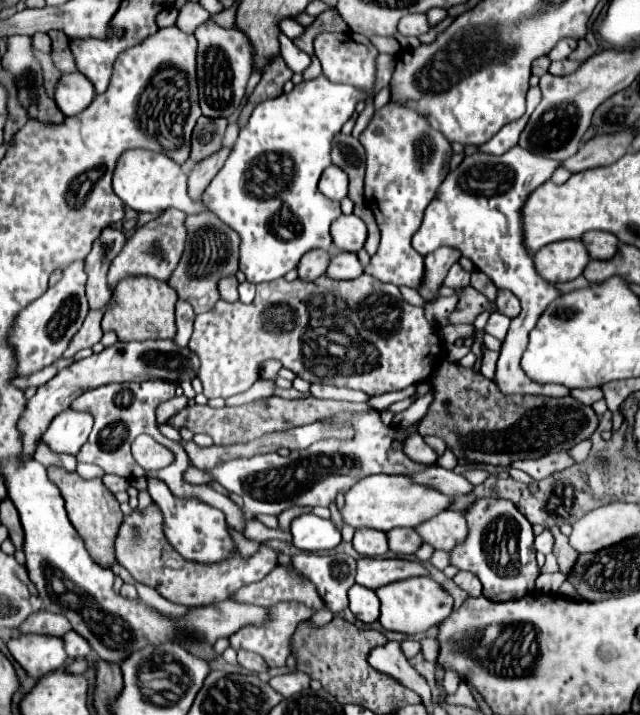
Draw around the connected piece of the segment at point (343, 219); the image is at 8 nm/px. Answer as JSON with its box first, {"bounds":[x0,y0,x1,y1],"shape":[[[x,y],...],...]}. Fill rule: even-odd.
{"bounds":[331,214,367,252],"shape":[[[341,214],[333,224],[331,224],[331,238],[333,244],[339,250],[345,252],[357,252],[363,248],[365,238],[367,238],[367,228],[365,222],[361,218],[357,218],[355,214]]]}

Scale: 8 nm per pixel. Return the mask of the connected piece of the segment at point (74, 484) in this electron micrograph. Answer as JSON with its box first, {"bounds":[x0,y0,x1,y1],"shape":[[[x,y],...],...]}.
{"bounds":[47,468,123,568],"shape":[[[49,468],[47,476],[59,488],[59,492],[61,492],[61,496],[65,500],[65,510],[67,510],[69,522],[73,524],[77,534],[83,538],[85,548],[91,554],[91,558],[99,566],[111,568],[115,564],[115,546],[113,544],[115,544],[117,532],[119,532],[121,524],[123,524],[123,512],[119,508],[119,502],[111,494],[111,490],[105,488],[101,478],[83,480],[79,474],[69,474],[69,472],[61,470],[61,468]]]}

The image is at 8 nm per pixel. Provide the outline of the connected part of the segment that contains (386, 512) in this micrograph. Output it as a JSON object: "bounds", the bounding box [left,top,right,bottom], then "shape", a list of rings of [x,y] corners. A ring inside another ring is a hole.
{"bounds":[341,474,453,532],"shape":[[[375,474],[369,478],[363,478],[345,494],[345,506],[341,508],[341,516],[345,524],[353,528],[375,528],[389,532],[397,526],[409,526],[415,528],[421,522],[437,516],[445,508],[449,508],[453,498],[441,494],[433,486],[419,484],[411,480],[409,476],[385,476],[385,474]]]}

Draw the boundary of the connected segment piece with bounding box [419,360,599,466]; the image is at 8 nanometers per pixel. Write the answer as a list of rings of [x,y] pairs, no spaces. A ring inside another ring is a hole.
[[[443,362],[433,380],[441,380],[441,388],[435,392],[435,400],[419,424],[421,436],[439,436],[455,452],[457,458],[469,458],[489,466],[509,466],[515,460],[541,458],[551,452],[569,450],[581,440],[587,440],[599,426],[599,418],[591,406],[581,404],[573,396],[565,398],[545,398],[545,396],[509,396],[499,392],[493,380],[487,380],[483,374],[475,374],[473,368],[463,368],[453,362]]]

